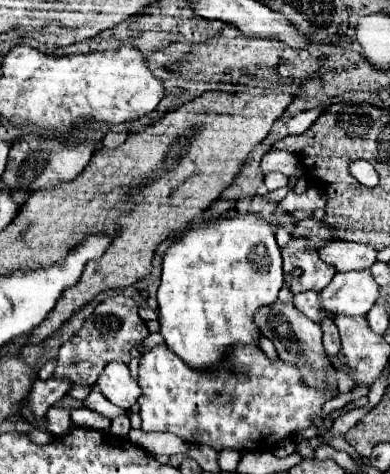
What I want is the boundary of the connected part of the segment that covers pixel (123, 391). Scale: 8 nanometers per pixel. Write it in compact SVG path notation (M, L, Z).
M111 362L97 380L101 394L119 408L129 410L139 398L139 386L131 378L129 368L123 362Z

